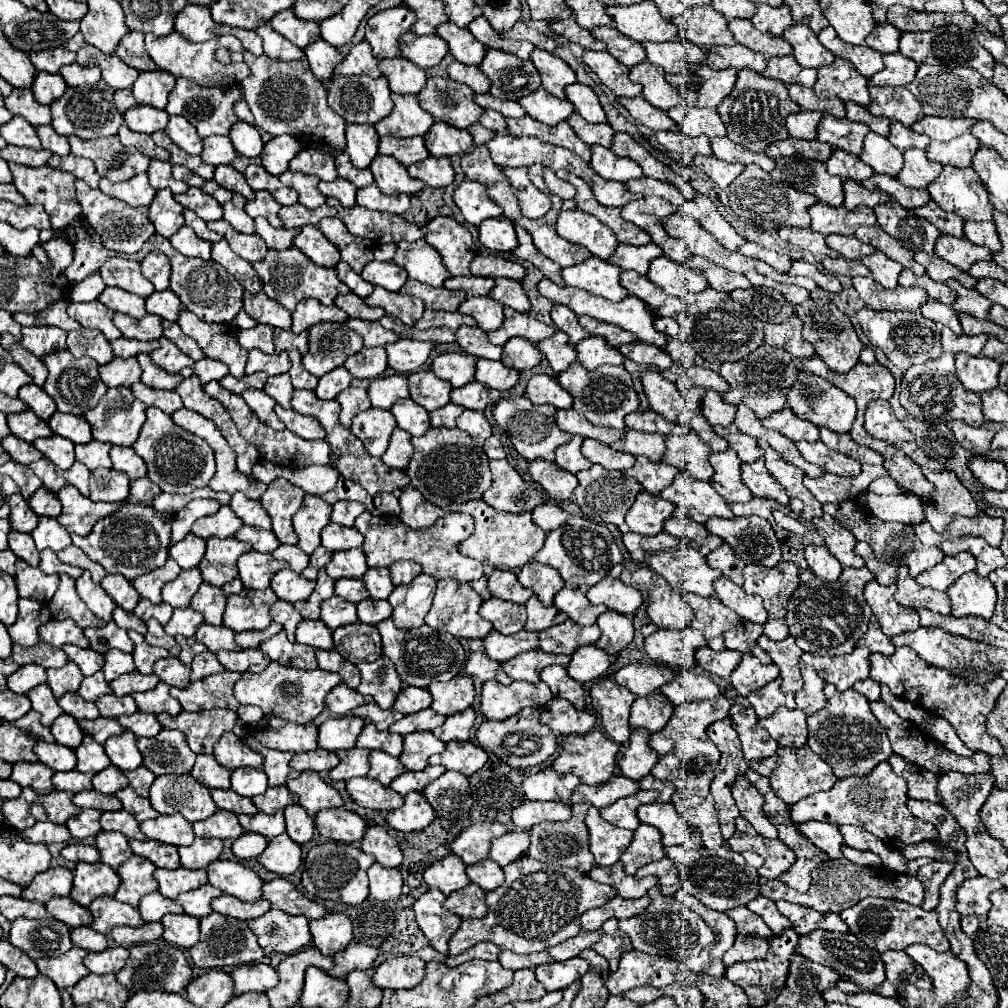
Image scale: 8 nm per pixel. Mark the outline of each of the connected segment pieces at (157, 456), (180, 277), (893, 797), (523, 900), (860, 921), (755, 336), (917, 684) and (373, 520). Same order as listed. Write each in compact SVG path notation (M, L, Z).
M147 408L147 420L137 442L133 444L133 450L145 460L151 482L155 482L163 492L191 494L195 488L207 486L215 474L215 456L211 446L207 446L207 442L203 442L199 436L173 424L171 416L159 408Z
M155 234L153 238L147 240L145 248L137 254L127 256L130 259L141 262L147 255L147 252L153 252L153 250L161 250L163 254L169 256L171 260L171 268L175 270L175 294L179 296L181 304L191 310L197 318L201 318L203 322L231 322L237 312L241 310L241 298L243 298L243 286L217 262L213 260L199 260L199 258L189 258L189 256L183 256L179 254L179 250L175 250L171 246L171 242L159 234Z
M881 762L867 776L849 776L849 778L837 780L831 790L817 792L817 794L803 798L795 806L791 806L791 818L793 822L821 820L821 822L829 822L835 826L853 824L853 826L859 826L875 834L887 844L895 840L895 850L903 850L903 846L911 846L911 844L937 838L935 826L915 818L907 810L905 802L907 802L907 782L901 776L893 774L889 762Z
M527 856L511 862L503 868L503 872L505 882L495 892L487 892L487 916L461 922L459 930L451 938L449 956L457 956L483 940L515 954L543 952L577 936L581 930L579 918L583 912L603 906L617 896L613 886L599 884L579 870L535 862Z
M863 898L859 904L841 912L843 922L847 922L849 932L855 934L861 942L883 954L885 950L905 950L911 944L925 944L937 952L949 950L949 942L937 922L937 912L925 912L919 906L911 906L899 900L885 898Z
M705 288L699 294L687 292L683 296L687 306L687 314L693 320L693 330L687 336L687 342L703 356L707 362L727 362L741 360L755 348L763 344L763 322L751 314L743 304L737 304L725 292L717 292L713 288Z
M897 648L893 656L883 656L883 654L871 654L869 656L871 662L871 678L889 686L893 694L897 694L899 698L907 698L909 702L915 702L915 706L937 714L945 720L951 722L951 726L955 728L955 732L959 734L959 738L971 748L971 750L983 750L989 756L1005 756L1003 746L999 746L999 742L995 742L995 738L991 738L991 734L987 734L985 728L985 720L987 714L993 710L997 696L1001 694L1001 690L1005 688L1005 680L1003 678L995 678L987 684L979 684L979 686L967 686L961 678L953 676L947 670L939 670L935 666L931 666L929 662L921 660L915 650L911 648Z
M363 512L355 520L355 528L363 534L363 552L367 558L367 564L371 568L387 568L391 562L397 560L413 560L423 566L423 572L433 578L453 578L459 582L471 582L483 576L483 564L463 556L457 550L457 544L467 540L473 534L473 518L467 514L451 512L439 518L435 526L427 530L411 530L403 526L403 522L397 516L373 516L369 512Z

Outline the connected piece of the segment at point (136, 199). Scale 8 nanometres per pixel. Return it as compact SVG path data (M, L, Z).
M139 174L127 182L111 182L111 180L101 180L99 182L99 190L103 190L105 194L119 198L131 206L149 206L151 198L155 198L157 190L149 186L149 178L147 174Z

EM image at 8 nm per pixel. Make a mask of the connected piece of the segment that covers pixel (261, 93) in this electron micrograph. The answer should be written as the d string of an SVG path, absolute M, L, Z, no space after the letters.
M245 50L243 56L251 74L241 86L257 128L263 128L271 136L289 134L299 142L323 142L337 150L345 148L345 120L327 106L327 88L313 76L307 60L281 62L265 54L255 56L249 50Z

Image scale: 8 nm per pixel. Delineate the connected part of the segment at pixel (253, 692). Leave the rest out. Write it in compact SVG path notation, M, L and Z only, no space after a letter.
M271 662L261 674L245 672L241 680L235 684L235 698L239 700L239 704L259 706L267 716L273 714L295 724L307 724L321 714L321 710L325 708L325 696L337 684L341 684L341 678L335 672L323 672L323 670L307 672Z

